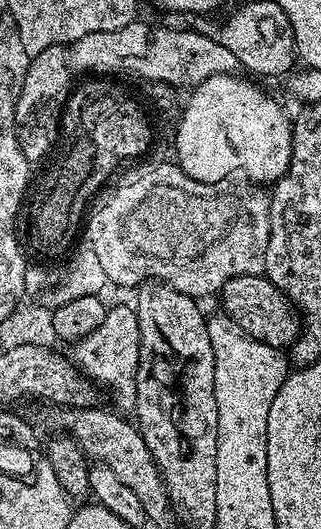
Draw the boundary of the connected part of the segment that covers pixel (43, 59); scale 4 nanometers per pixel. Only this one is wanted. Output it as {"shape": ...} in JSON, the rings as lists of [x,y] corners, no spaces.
{"shape":[[[63,45],[48,46],[48,50],[40,50],[30,61],[30,69],[24,78],[24,86],[18,95],[16,102],[16,122],[18,123],[18,139],[22,142],[22,149],[27,158],[32,162],[38,160],[45,161],[51,155],[55,146],[58,132],[58,117],[61,117],[63,109],[66,107],[66,99],[70,97],[72,91],[72,69],[70,67],[70,54]]]}

